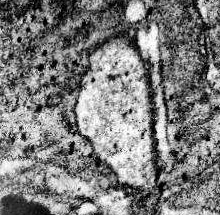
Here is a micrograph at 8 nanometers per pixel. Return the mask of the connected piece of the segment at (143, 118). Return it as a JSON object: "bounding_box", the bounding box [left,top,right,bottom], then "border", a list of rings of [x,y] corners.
{"bounding_box":[76,34,156,198],"border":[[[116,34],[90,50],[90,66],[80,82],[76,98],[78,132],[90,140],[94,154],[114,174],[120,186],[130,186],[148,198],[156,188],[156,142],[154,142],[154,106],[148,80],[148,66],[140,56],[134,38]]]}

